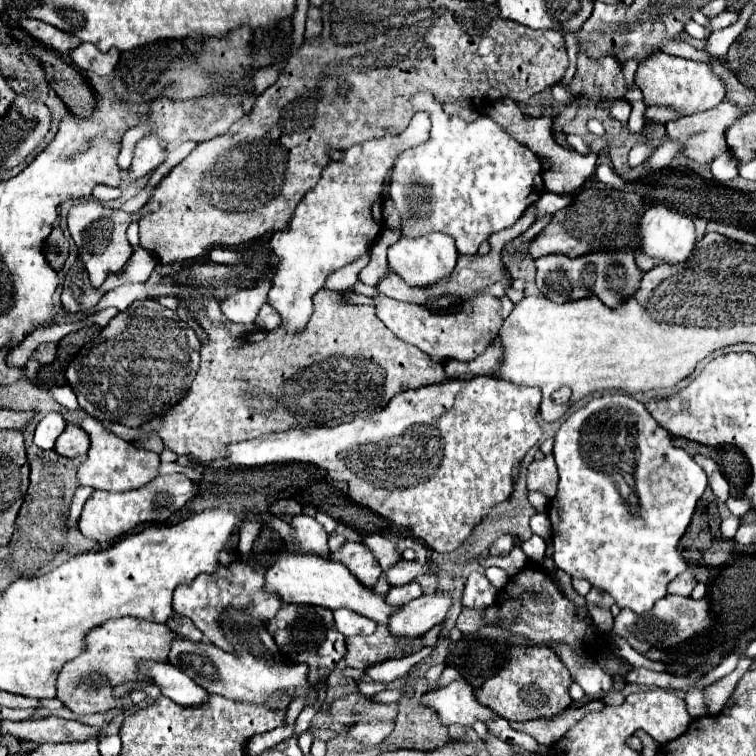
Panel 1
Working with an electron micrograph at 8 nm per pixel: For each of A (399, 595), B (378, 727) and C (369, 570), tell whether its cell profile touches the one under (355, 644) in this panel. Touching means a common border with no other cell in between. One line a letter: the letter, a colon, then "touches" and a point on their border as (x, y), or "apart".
A: apart
B: apart
C: apart

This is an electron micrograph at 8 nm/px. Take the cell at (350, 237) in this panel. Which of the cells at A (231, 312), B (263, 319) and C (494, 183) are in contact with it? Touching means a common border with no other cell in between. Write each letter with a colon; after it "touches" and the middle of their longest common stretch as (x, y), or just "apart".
A: touches (269, 289)
B: touches (275, 310)
C: touches (387, 182)

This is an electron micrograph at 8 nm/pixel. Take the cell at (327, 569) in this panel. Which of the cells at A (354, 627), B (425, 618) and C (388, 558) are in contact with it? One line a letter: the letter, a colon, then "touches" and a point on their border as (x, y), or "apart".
A: touches (358, 613)
B: touches (389, 615)
C: apart

